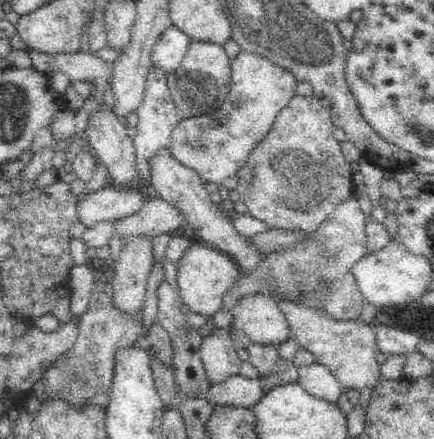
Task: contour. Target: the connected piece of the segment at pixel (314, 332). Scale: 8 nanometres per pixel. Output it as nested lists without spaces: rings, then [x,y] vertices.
[[[278,299],[280,312],[288,320],[291,335],[295,337],[302,348],[311,352],[317,359],[316,363],[324,364],[337,378],[343,388],[355,388],[358,392],[367,388],[373,390],[380,382],[380,365],[376,361],[376,335],[373,325],[366,325],[361,319],[350,321],[336,321],[328,316],[326,311],[312,307],[304,301]]]

